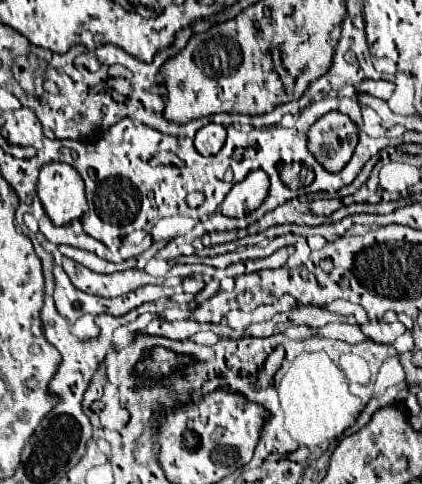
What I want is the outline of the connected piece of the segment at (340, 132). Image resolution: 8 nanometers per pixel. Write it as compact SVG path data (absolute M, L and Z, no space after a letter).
M328 112L308 130L308 150L328 170L340 172L358 144L358 126L342 112Z

